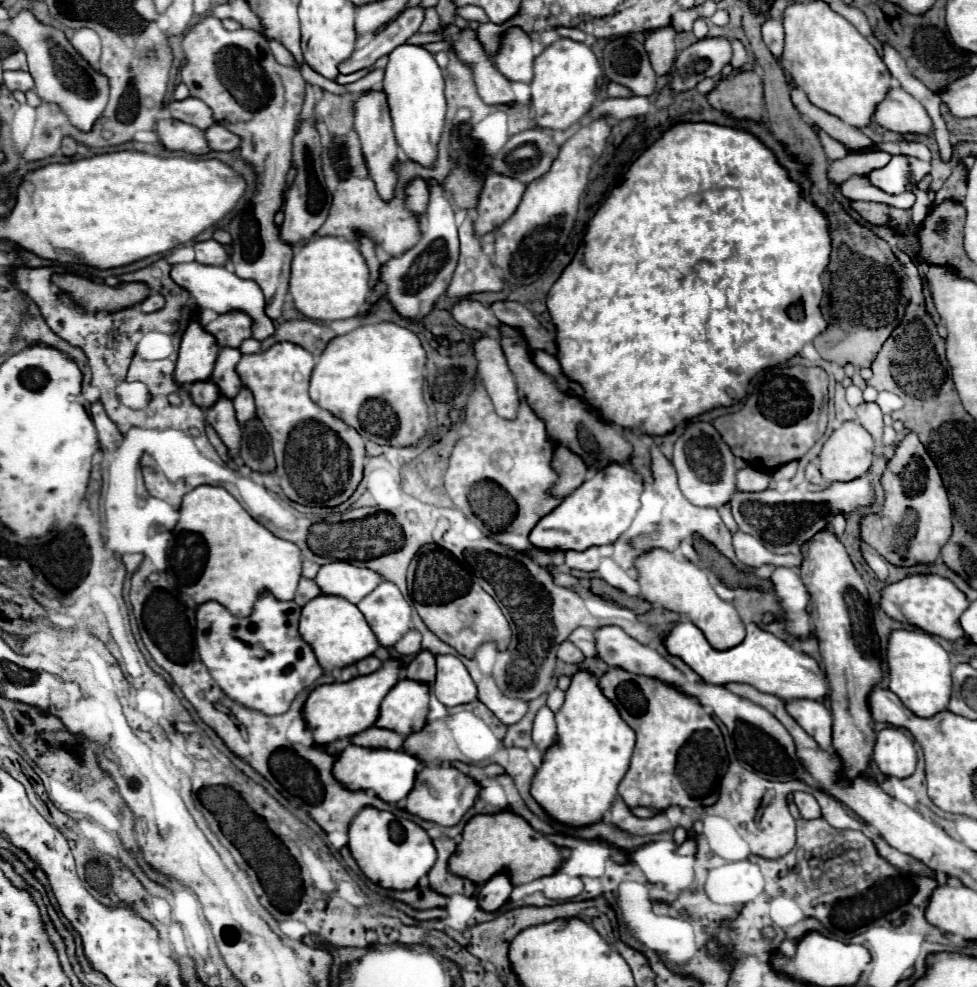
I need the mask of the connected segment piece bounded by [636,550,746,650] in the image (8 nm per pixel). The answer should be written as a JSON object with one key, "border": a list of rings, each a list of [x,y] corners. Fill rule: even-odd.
{"border":[[[652,550],[636,560],[636,568],[640,570],[638,584],[640,584],[640,590],[646,596],[646,600],[662,606],[666,610],[688,616],[688,620],[702,630],[702,634],[706,636],[708,644],[714,650],[730,650],[744,640],[746,630],[744,630],[744,624],[742,624],[736,608],[732,604],[724,602],[714,592],[714,588],[708,582],[706,572],[700,566],[686,562],[686,560],[678,560],[674,554],[670,554],[666,550]]]}

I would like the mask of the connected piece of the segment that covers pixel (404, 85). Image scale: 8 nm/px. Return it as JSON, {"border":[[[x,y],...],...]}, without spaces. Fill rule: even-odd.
{"border":[[[402,44],[388,56],[384,92],[388,98],[388,108],[394,124],[394,134],[398,146],[406,156],[424,166],[432,168],[438,158],[438,142],[446,124],[446,100],[444,100],[444,78],[434,56],[420,46]]]}

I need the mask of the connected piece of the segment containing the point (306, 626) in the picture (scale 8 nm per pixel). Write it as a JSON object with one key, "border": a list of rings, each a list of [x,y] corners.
{"border":[[[320,594],[316,600],[310,600],[302,608],[300,616],[300,634],[304,642],[314,650],[314,656],[324,672],[334,668],[346,668],[356,664],[358,660],[372,656],[378,648],[374,632],[368,628],[362,612],[344,598],[338,596],[324,596]]]}

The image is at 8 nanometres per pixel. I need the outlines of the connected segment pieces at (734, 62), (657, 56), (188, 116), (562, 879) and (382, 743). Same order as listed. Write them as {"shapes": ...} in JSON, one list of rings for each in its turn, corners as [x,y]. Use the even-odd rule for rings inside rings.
{"shapes":[[[[732,40],[732,50],[734,50],[734,56],[732,56],[730,64],[734,70],[740,70],[748,62],[748,54],[746,54],[744,46],[740,44],[740,40]]],[[[660,28],[660,30],[652,30],[652,32],[644,32],[644,36],[646,36],[644,48],[648,52],[654,72],[658,76],[670,74],[674,60],[676,60],[676,44],[674,44],[676,30],[674,28]]],[[[186,98],[182,102],[174,100],[174,102],[168,104],[168,110],[170,110],[172,118],[176,118],[180,122],[186,122],[186,124],[192,124],[200,130],[214,124],[212,110],[202,100],[196,100],[196,98]]],[[[556,872],[542,878],[544,884],[544,896],[550,900],[572,900],[582,892],[582,880],[572,878],[564,872]]],[[[368,728],[356,736],[348,738],[356,746],[364,748],[376,748],[376,750],[400,750],[404,746],[404,736],[392,732],[392,730],[382,730],[382,728]]]]}

